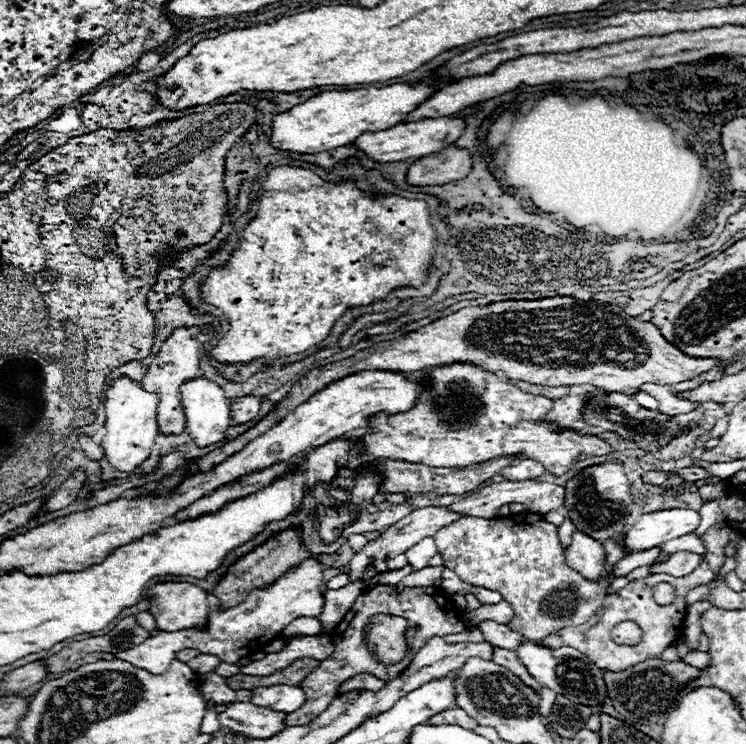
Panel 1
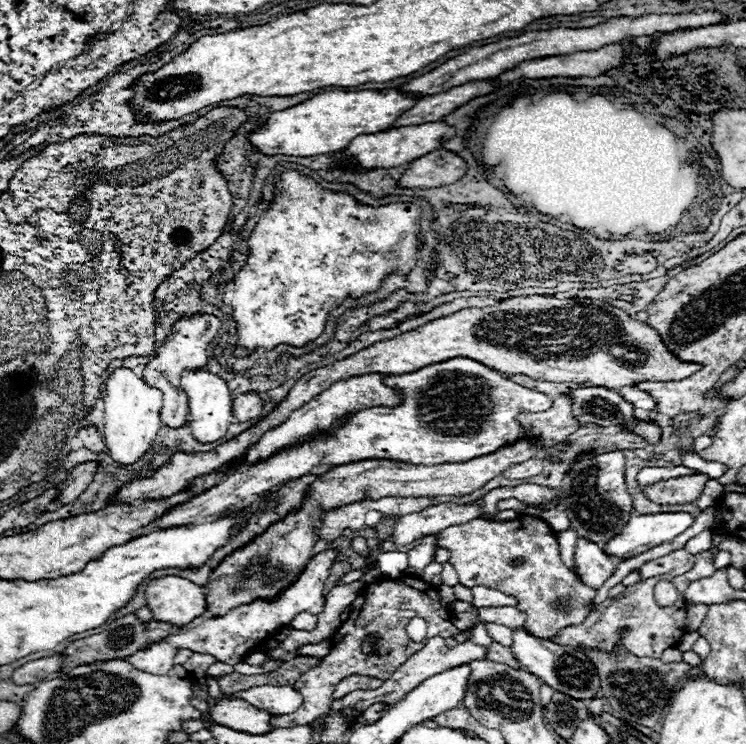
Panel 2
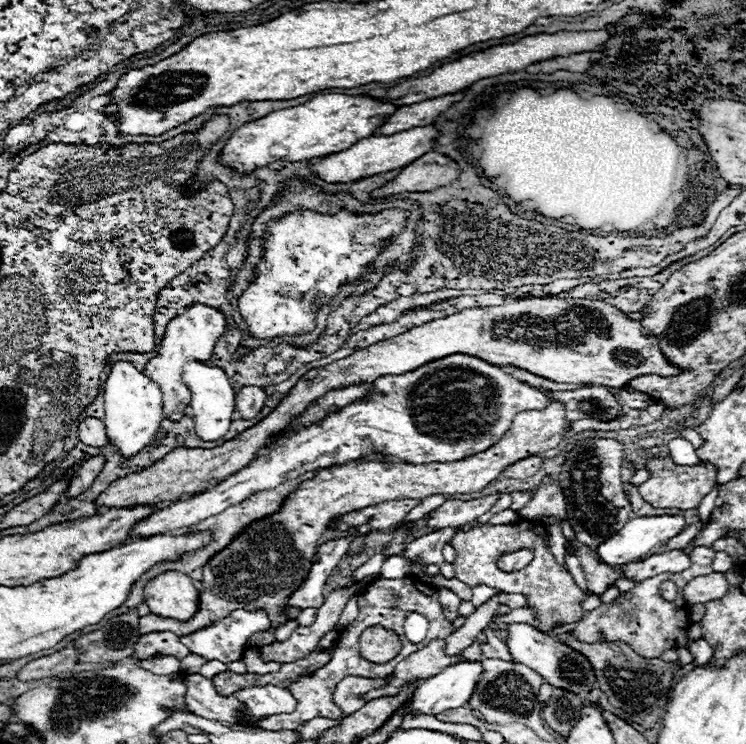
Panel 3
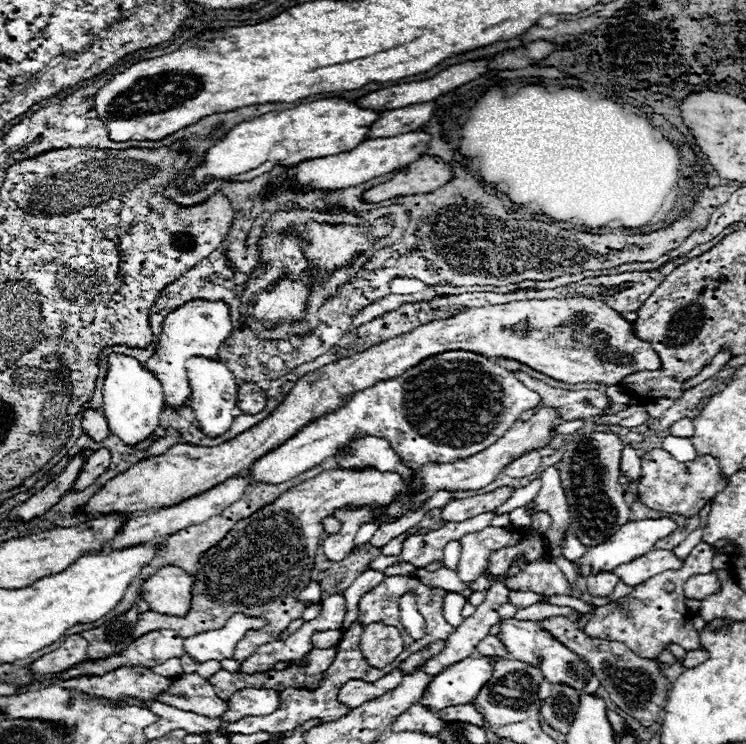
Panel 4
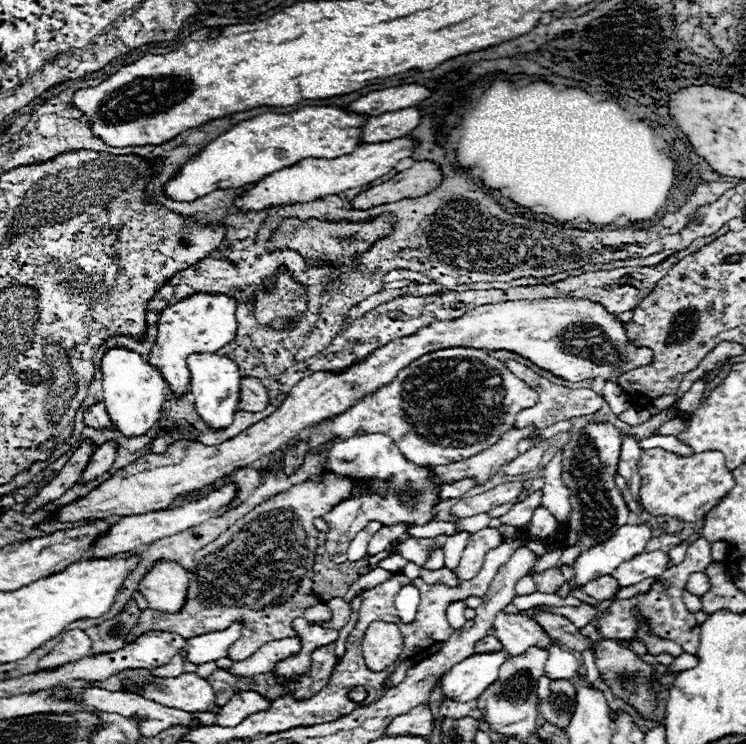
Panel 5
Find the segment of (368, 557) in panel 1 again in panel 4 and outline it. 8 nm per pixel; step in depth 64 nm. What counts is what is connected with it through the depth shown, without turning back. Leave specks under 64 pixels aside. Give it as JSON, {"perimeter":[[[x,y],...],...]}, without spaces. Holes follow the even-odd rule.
{"perimeter":[[[496,488],[494,492],[480,494],[474,498],[452,500],[442,508],[440,518],[444,522],[464,522],[468,518],[474,518],[478,514],[484,514],[488,510],[498,508],[500,504],[504,504],[510,498],[510,494],[512,494],[512,488]]]}

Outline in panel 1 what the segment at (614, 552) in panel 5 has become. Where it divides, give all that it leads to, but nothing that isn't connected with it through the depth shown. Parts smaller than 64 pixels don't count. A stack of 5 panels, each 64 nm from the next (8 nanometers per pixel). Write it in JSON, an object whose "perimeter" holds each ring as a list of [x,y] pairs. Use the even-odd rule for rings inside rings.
{"perimeter":[[[668,508],[642,514],[626,532],[628,550],[648,550],[666,540],[692,534],[700,524],[700,514],[690,508]]]}

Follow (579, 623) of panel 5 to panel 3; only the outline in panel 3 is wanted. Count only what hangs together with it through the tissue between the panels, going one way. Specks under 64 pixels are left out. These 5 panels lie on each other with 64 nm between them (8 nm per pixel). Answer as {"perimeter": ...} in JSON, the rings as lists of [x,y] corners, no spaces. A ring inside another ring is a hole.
{"perimeter":[[[516,608],[516,610],[512,610],[512,612],[508,612],[508,614],[494,614],[494,618],[492,618],[492,622],[496,622],[496,624],[530,624],[532,622],[532,616],[534,616],[534,612],[530,610],[530,608]]]}

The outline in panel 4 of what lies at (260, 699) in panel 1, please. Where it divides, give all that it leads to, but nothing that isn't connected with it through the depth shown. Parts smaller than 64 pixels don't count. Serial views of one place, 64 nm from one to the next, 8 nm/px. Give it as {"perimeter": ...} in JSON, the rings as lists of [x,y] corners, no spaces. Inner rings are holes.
{"perimeter":[[[244,688],[232,694],[224,722],[236,722],[244,716],[266,716],[280,708],[280,692],[266,688]]]}

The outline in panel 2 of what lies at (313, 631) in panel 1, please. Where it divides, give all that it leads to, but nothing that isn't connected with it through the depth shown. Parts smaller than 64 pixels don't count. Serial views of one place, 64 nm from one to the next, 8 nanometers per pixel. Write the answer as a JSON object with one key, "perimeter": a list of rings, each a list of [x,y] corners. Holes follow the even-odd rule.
{"perimeter":[[[300,612],[300,616],[296,616],[292,620],[292,624],[288,624],[292,630],[308,630],[312,632],[316,628],[316,616],[308,614],[308,612]]]}

